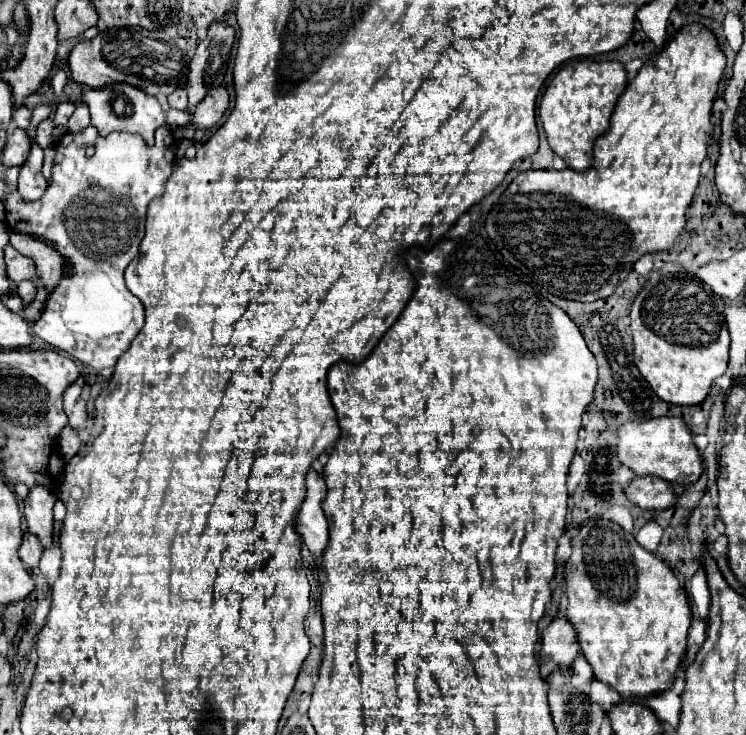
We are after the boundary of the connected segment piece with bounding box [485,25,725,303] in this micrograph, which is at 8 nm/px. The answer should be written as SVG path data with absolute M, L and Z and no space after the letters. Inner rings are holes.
M689 25L685 29L681 29L669 43L665 43L665 47L655 55L653 61L649 61L639 73L637 77L627 85L625 93L619 97L619 103L615 107L615 113L611 117L611 129L601 135L595 141L595 153L593 153L593 163L587 171L583 173L575 173L573 169L561 169L561 171L549 171L549 169L529 169L519 173L511 185L503 191L503 195L499 197L499 201L491 207L487 219L485 219L485 231L489 235L489 239L497 245L499 253L503 255L503 259L519 273L523 283L529 283L535 291L539 291L541 295L557 295L563 299L571 299L571 301L583 301L583 303L591 303L597 301L601 297L609 297L615 293L619 281L623 281L627 277L627 273L633 269L635 261L645 255L645 253L659 253L659 251L667 251L669 247L673 247L675 239L679 237L679 233L683 231L685 223L687 223L687 209L691 205L693 193L697 189L699 177L701 177L701 163L707 157L707 131L711 129L711 107L713 101L717 97L717 89L719 89L719 79L723 75L725 69L725 55L719 49L719 43L715 39L715 35L705 29L703 25ZM529 193L547 193L547 195L555 195L559 197L559 201L555 203L519 203L519 195L529 195Z

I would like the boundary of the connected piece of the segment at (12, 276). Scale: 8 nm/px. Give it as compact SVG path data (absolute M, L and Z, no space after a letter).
M11 245L5 247L5 265L7 265L7 277L13 283L21 283L21 281L33 281L33 285L37 287L37 291L45 289L45 285L41 285L39 277L37 277L37 269L33 265L33 259L23 257L21 253L17 253Z

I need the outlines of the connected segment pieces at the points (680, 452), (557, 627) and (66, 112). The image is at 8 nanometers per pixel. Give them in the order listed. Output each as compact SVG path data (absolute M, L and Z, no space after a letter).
M657 417L651 421L629 421L619 427L619 461L635 471L635 475L655 475L673 485L689 485L695 483L705 471L703 457L693 441L693 433L689 431L683 419Z
M557 613L551 625L543 631L541 639L543 653L547 653L559 667L569 667L579 653L577 633L573 633L573 625L569 625L567 617Z
M59 103L57 109L55 109L53 121L55 121L57 125L65 125L65 123L69 121L69 117L73 115L73 111L75 111L75 105L73 105L73 103Z

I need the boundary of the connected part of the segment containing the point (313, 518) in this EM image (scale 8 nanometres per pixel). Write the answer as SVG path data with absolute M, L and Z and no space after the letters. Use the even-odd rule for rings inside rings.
M309 469L309 473L305 475L305 487L307 487L307 495L305 501L301 503L301 509L297 511L295 529L301 535L303 545L315 557L319 557L329 541L329 523L321 509L321 501L327 489L323 477L315 469Z

